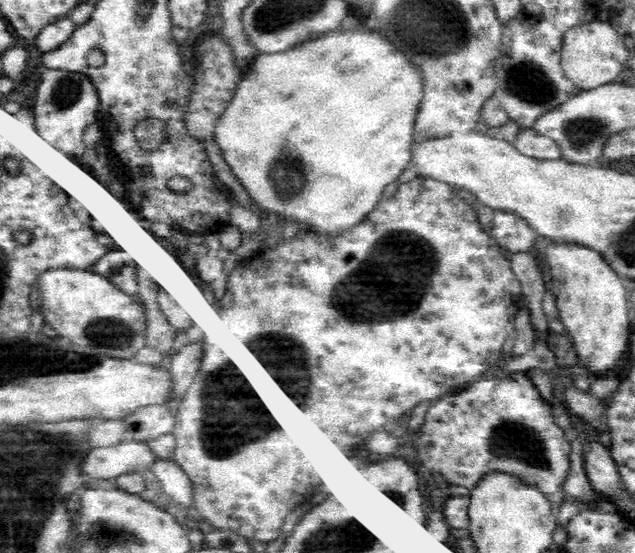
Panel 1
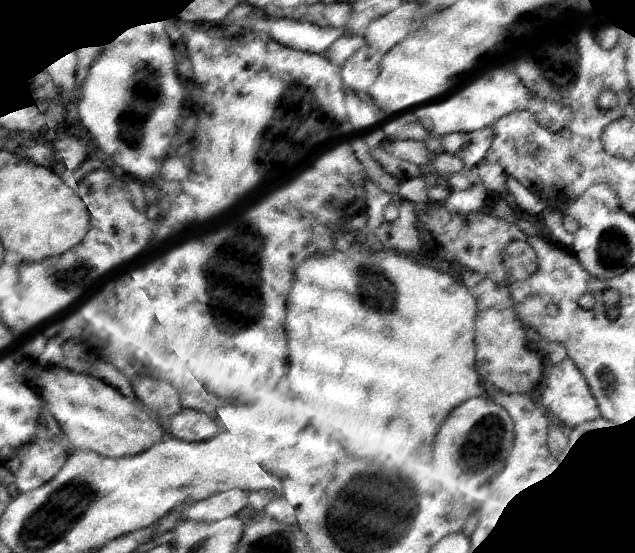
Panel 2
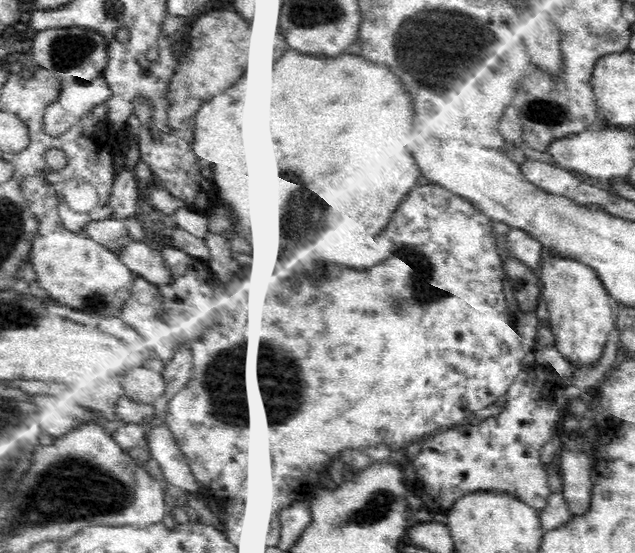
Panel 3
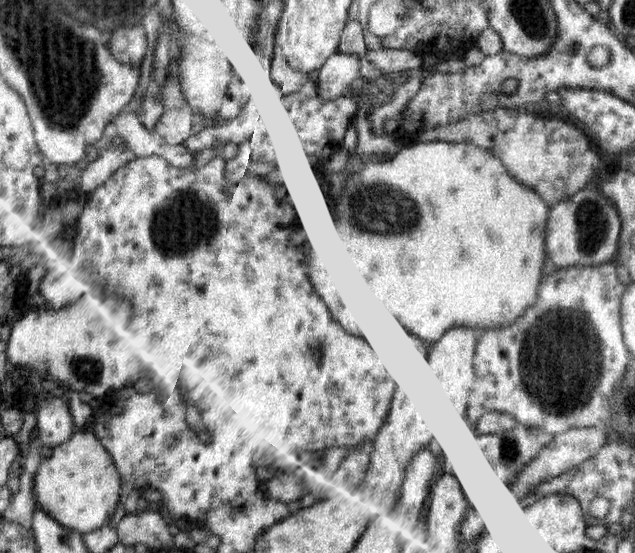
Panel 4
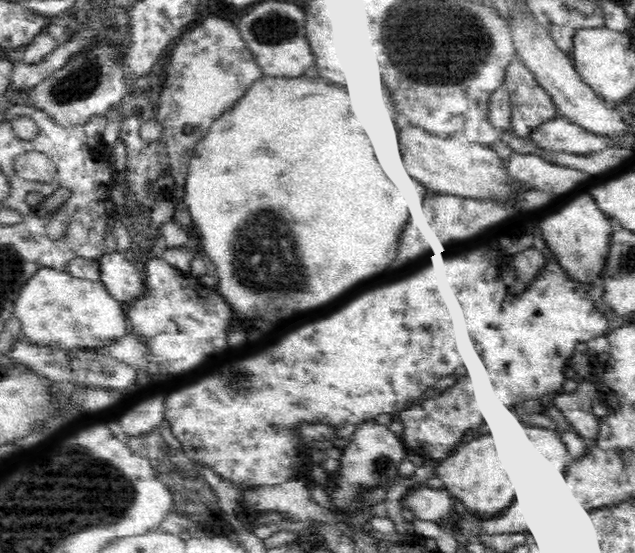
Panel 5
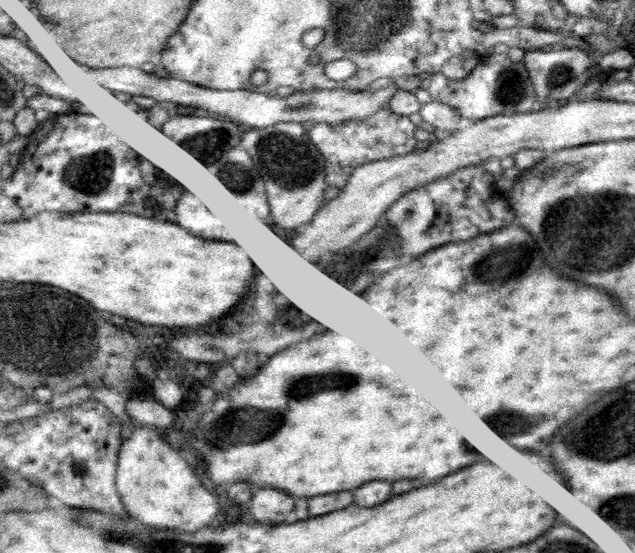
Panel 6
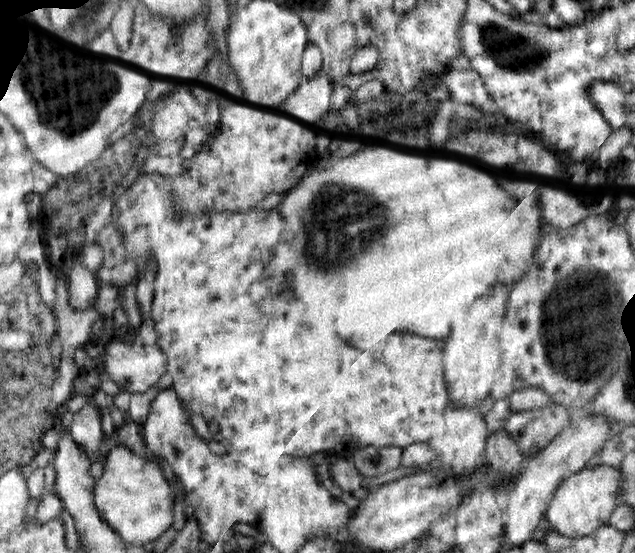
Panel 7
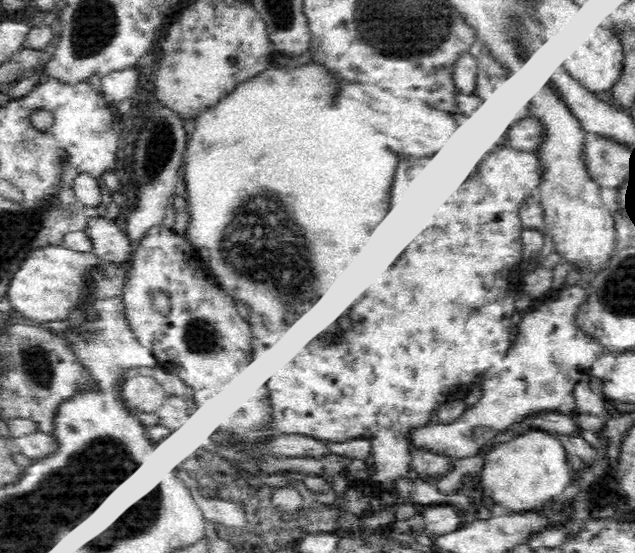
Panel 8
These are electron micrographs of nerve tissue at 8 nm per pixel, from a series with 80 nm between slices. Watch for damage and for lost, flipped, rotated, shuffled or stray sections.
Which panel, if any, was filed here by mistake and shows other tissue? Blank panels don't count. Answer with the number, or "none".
6

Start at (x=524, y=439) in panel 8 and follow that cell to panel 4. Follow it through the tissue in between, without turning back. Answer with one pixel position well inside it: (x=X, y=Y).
(x=76, y=488)

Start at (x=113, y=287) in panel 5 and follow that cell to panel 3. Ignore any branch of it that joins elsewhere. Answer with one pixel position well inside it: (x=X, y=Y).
(x=146, y=262)

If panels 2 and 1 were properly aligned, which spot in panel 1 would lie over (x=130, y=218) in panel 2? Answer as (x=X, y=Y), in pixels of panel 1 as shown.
(x=441, y=428)

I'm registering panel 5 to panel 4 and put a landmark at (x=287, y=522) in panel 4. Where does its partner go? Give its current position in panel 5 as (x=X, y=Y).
(x=558, y=270)

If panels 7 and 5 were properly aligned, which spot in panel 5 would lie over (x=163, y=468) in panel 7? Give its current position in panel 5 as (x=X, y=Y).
(x=470, y=430)

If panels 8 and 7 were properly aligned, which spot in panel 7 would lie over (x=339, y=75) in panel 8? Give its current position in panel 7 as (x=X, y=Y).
(x=523, y=263)

